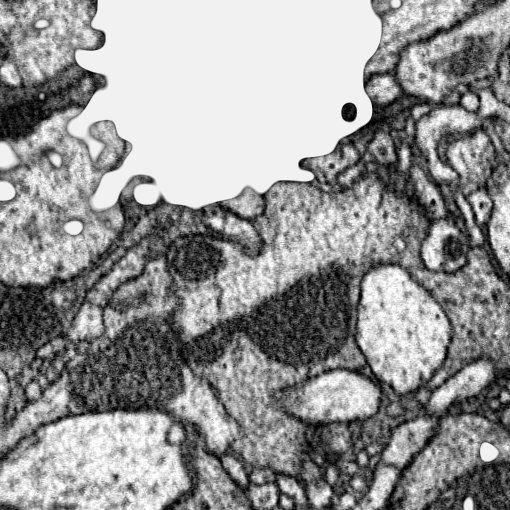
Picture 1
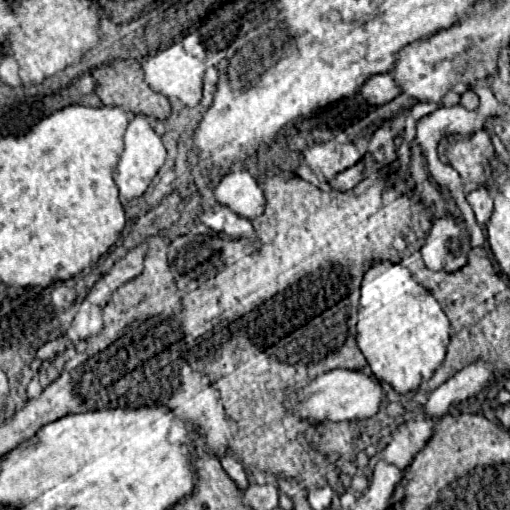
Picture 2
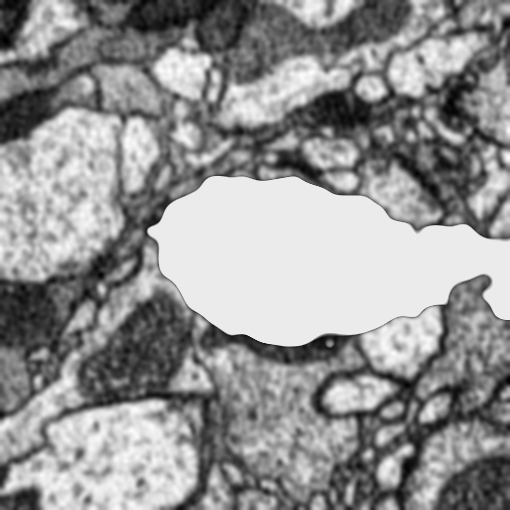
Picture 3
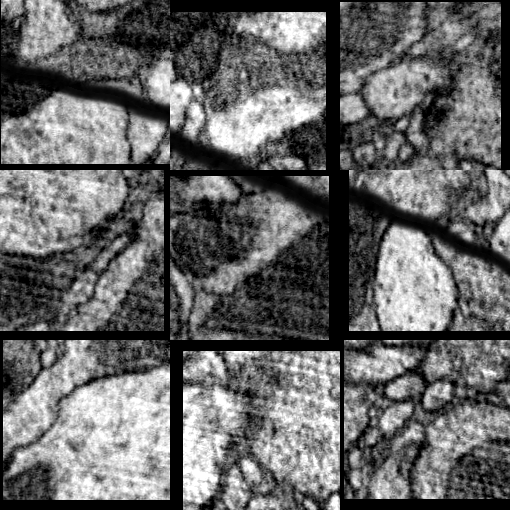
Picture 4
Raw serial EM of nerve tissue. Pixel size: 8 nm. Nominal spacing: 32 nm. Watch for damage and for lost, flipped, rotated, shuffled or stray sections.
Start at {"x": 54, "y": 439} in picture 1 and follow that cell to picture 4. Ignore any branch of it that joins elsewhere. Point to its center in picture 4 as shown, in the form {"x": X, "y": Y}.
{"x": 98, "y": 485}

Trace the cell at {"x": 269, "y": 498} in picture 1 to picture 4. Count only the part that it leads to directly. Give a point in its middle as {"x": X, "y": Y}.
{"x": 262, "y": 509}

